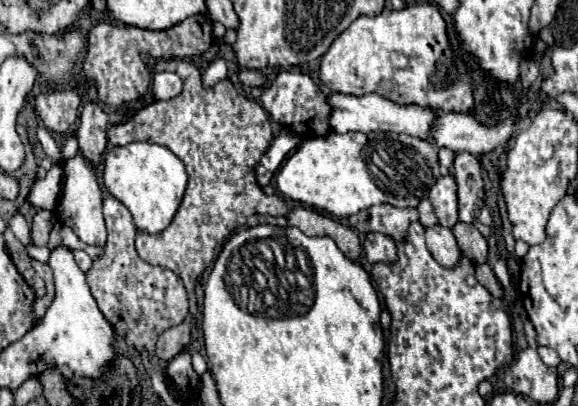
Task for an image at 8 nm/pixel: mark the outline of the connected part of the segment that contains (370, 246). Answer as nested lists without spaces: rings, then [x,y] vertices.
[[[380,233],[366,235],[364,251],[366,251],[366,257],[368,257],[370,263],[386,263],[386,265],[392,265],[392,263],[398,261],[396,243],[390,237],[384,237]]]

